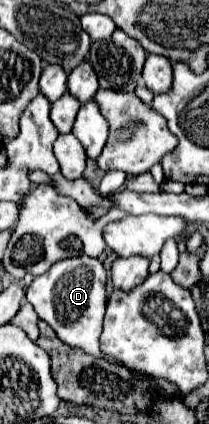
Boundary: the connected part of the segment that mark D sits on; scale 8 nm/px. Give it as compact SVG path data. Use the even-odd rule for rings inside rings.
M76 256L56 262L48 274L34 278L26 290L26 300L34 306L36 314L54 328L62 342L82 348L92 356L104 356L98 348L98 336L106 312L106 268L98 258Z

